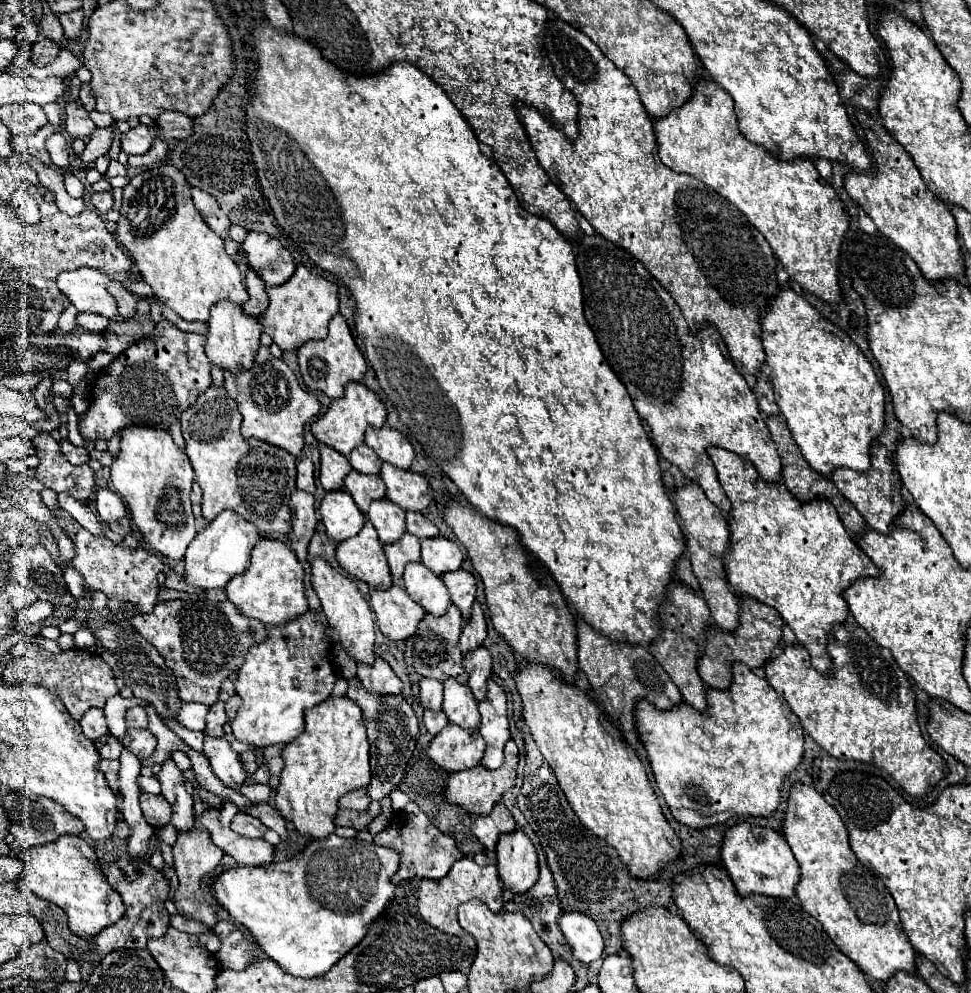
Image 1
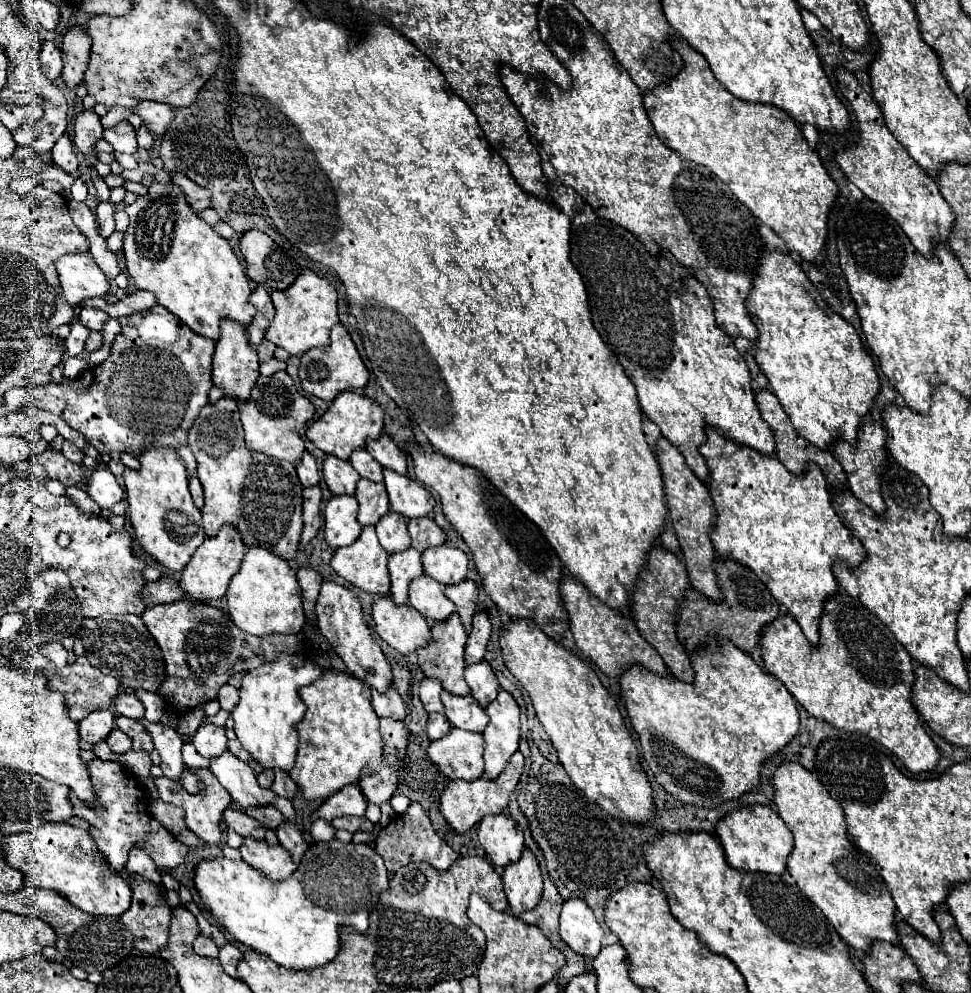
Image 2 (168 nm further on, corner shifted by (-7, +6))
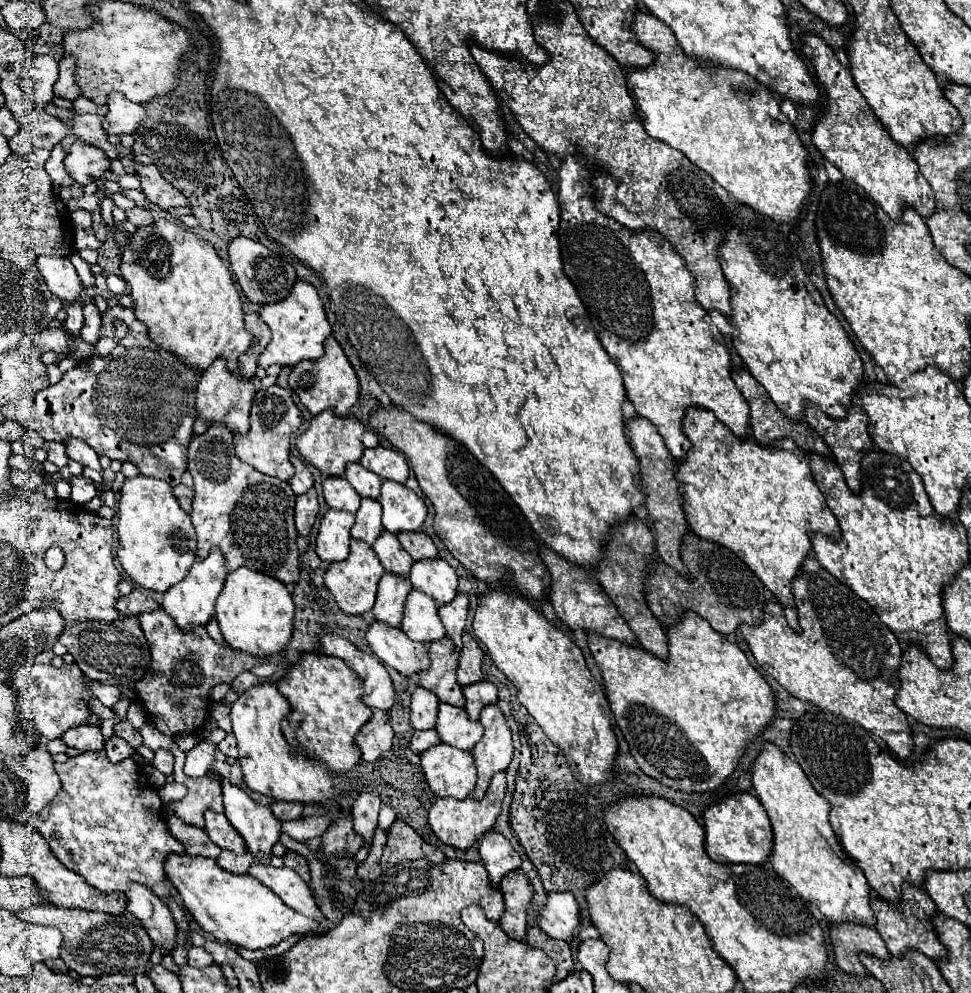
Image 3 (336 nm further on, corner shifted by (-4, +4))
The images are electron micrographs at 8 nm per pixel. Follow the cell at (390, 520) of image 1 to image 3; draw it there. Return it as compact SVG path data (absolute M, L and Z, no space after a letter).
M383 531L379 535L379 539L373 543L373 551L377 553L377 557L381 559L381 565L387 571L399 573L399 575L409 575L409 569L413 565L413 559L401 547L397 535L393 535L391 531Z

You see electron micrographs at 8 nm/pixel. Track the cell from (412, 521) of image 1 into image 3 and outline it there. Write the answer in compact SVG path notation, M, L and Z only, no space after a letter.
M403 531L399 535L399 541L401 541L403 549L413 557L413 561L435 559L437 557L437 547L435 547L433 539L427 533L423 533L423 531L417 531L417 533Z

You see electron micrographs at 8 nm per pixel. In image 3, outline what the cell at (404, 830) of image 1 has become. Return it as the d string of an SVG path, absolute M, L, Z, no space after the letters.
M395 819L393 827L387 833L387 843L383 847L381 865L391 867L399 861L413 861L413 859L427 859L431 863L443 863L445 855L439 847L427 843L413 827L403 821Z

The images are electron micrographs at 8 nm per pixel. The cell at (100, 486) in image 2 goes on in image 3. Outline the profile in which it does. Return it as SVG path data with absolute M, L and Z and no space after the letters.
M73 477L71 479L71 499L79 505L89 503L95 495L99 495L99 487L95 485L95 481L91 481L89 477Z

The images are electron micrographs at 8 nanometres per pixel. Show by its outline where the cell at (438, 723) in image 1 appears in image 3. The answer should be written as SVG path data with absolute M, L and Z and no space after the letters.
M425 729L425 731L415 731L413 737L411 737L411 749L417 751L417 753L423 753L427 751L429 747L441 743L439 739L439 733L435 729Z

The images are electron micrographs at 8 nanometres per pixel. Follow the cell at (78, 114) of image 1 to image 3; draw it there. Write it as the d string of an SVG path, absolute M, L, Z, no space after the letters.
M75 139L65 157L65 169L79 185L87 185L103 177L109 169L109 159L103 151L99 151L99 147L93 147L83 139Z

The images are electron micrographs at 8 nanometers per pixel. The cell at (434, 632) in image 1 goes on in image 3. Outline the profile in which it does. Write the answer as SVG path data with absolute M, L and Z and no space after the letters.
M451 637L431 641L429 659L431 659L431 667L419 671L419 685L433 691L439 697L439 701L463 707L465 699L461 693L461 685L455 677L459 651L455 649Z

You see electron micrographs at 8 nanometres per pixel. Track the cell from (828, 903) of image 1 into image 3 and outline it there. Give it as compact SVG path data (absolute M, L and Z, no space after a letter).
M765 745L753 765L753 789L773 825L775 847L769 859L777 875L787 879L805 901L817 905L831 923L875 927L877 919L871 909L873 889L857 863L837 843L829 823L831 805L813 789L801 765L775 745Z

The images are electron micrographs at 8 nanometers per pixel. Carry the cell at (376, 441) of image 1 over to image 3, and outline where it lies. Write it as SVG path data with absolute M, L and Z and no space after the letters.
M375 447L367 449L359 461L365 469L377 473L381 479L391 479L397 483L405 483L409 475L409 467L405 457L399 451L385 449L385 447Z

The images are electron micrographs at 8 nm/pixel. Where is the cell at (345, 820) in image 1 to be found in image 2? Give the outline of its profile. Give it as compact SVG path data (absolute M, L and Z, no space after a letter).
M338 817L332 821L332 827L334 829L346 829L350 833L356 833L356 831L372 833L374 831L374 825L366 817Z

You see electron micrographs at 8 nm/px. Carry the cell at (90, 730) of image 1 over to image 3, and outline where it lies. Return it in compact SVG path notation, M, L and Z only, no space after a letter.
M81 723L77 727L71 727L61 739L67 743L67 747L75 747L81 751L103 749L103 735L97 723Z

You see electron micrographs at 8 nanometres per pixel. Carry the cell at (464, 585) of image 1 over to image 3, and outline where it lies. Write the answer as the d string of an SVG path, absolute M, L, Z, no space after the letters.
M459 593L451 603L445 603L439 607L439 617L447 629L447 635L453 639L457 649L461 649L461 635L465 629L467 607L469 607L469 595L467 593Z

